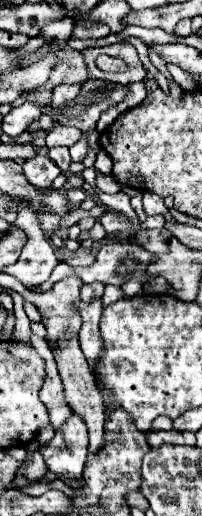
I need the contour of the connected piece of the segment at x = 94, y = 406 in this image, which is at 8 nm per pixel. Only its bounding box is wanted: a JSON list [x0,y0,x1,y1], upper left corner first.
[54,338,104,452]

